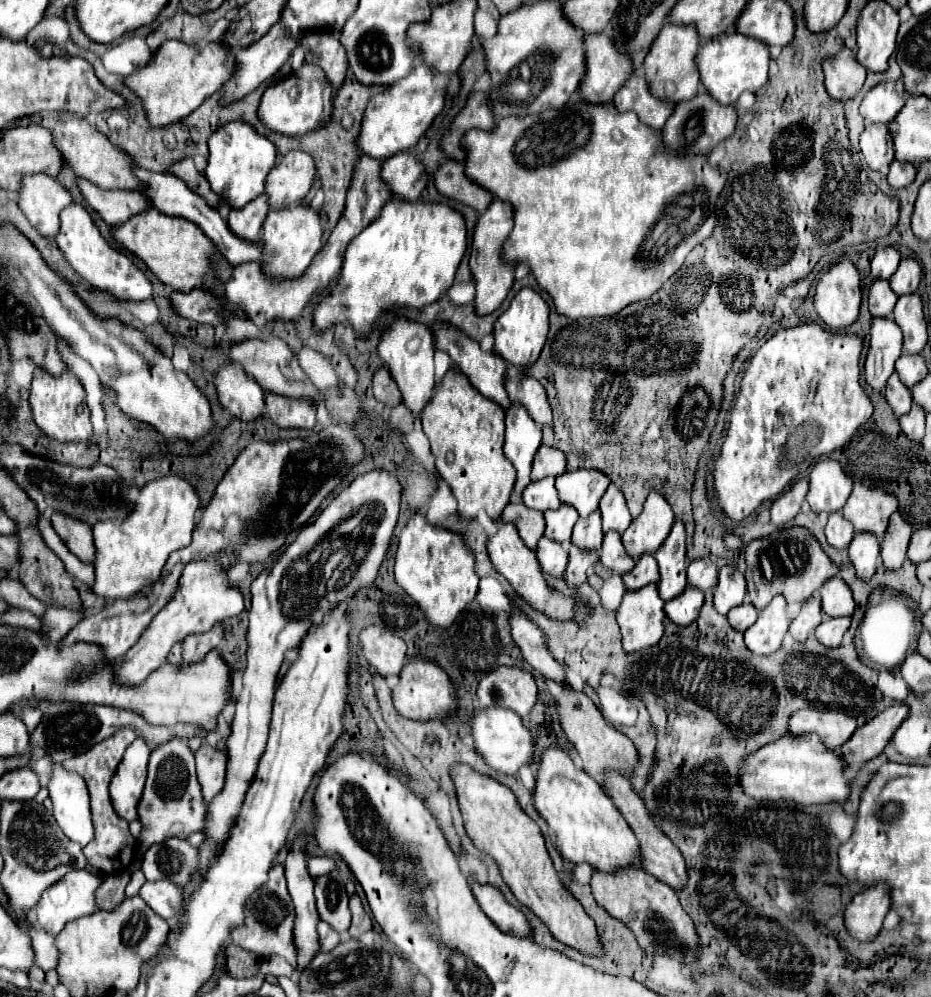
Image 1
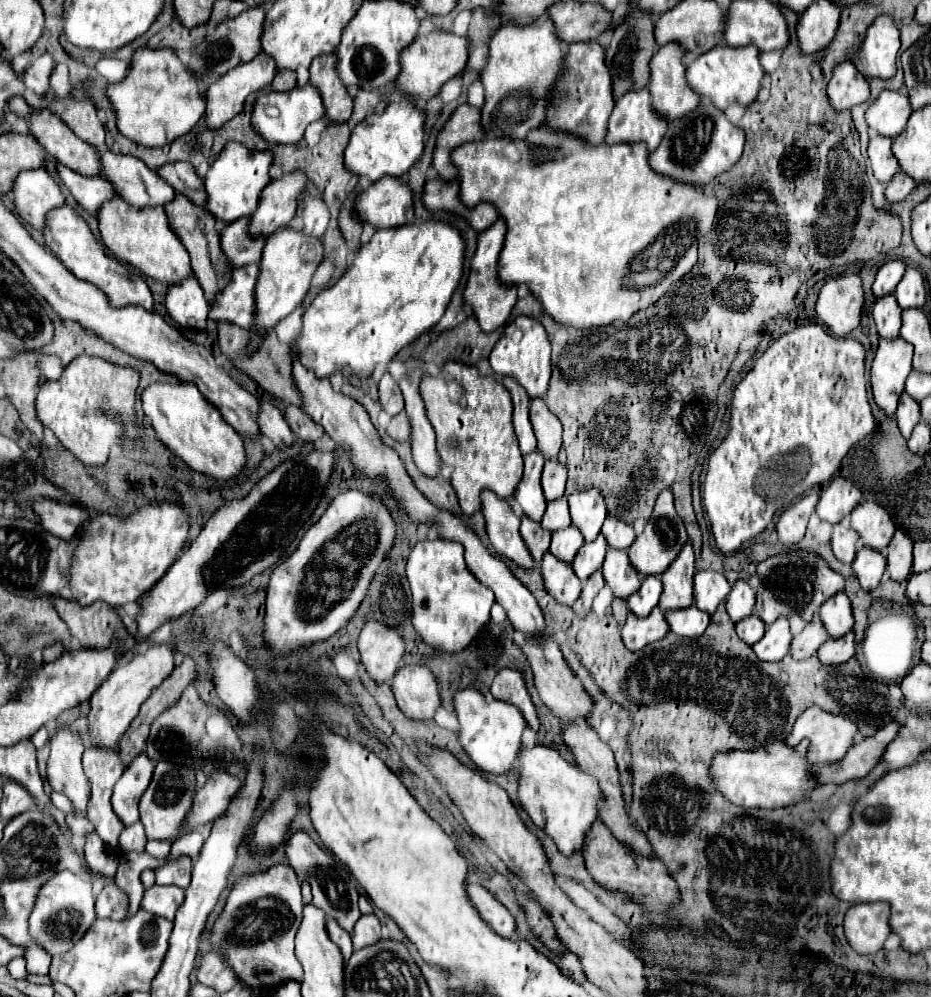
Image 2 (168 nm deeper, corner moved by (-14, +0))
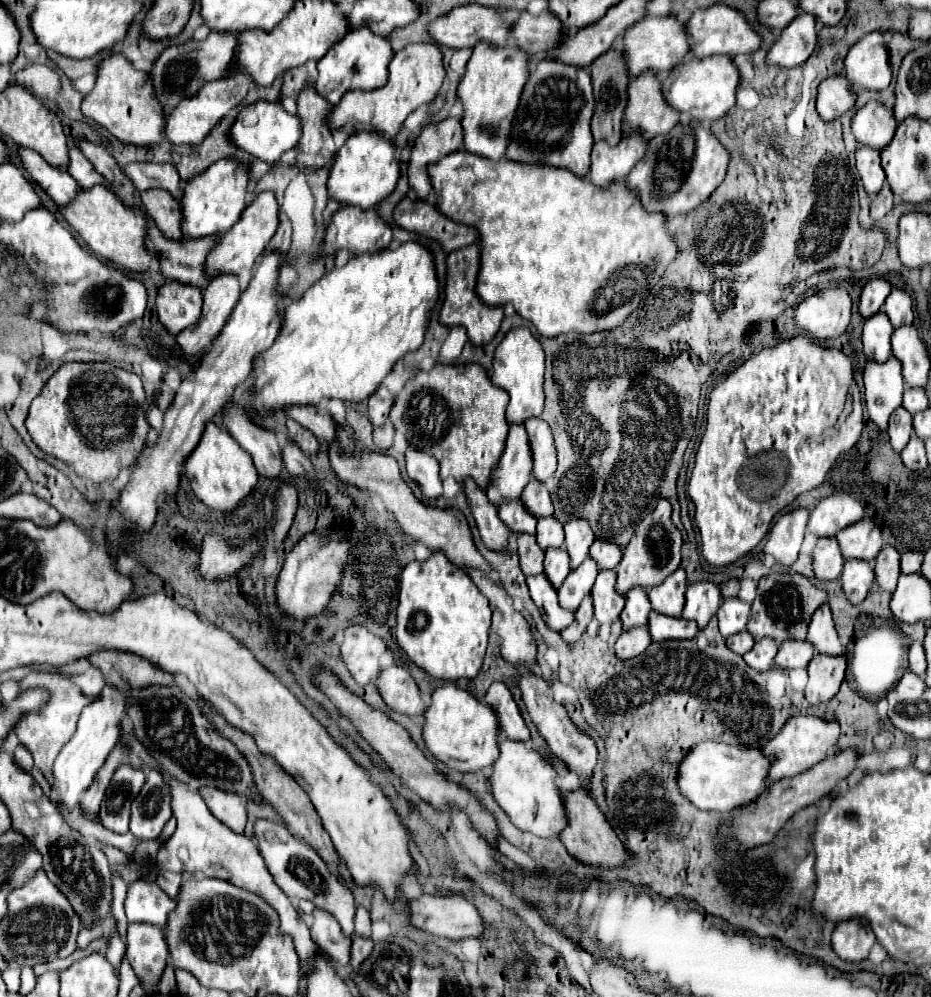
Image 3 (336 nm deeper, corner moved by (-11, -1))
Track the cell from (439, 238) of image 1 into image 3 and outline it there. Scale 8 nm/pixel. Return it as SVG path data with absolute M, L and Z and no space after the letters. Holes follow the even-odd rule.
M404 242L400 248L378 250L354 256L344 268L334 268L310 286L300 300L286 306L282 330L266 352L260 354L262 366L254 380L254 408L260 416L270 416L292 404L318 404L320 400L340 398L348 402L366 400L386 378L392 366L424 342L432 310L440 296L434 254L418 244Z

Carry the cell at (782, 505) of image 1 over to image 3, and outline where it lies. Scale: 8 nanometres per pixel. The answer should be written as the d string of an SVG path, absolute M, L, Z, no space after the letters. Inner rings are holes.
M796 508L792 512L782 514L766 540L764 552L772 554L776 558L776 562L790 566L796 558L798 558L798 550L802 546L802 536L804 536L804 528L808 522L808 510L806 508Z

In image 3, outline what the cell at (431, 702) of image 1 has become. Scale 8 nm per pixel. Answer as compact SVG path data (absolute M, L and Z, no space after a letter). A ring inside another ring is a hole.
M392 666L382 670L378 676L378 692L384 702L400 714L424 716L426 712L418 684L406 668Z

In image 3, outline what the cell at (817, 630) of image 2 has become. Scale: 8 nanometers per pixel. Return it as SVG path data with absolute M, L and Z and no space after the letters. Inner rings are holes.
M786 640L780 644L780 650L774 662L782 668L802 668L814 656L814 646L808 640Z

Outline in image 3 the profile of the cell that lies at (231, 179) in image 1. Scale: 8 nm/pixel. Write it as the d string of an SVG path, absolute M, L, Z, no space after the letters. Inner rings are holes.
M232 158L218 160L212 164L206 172L200 176L194 176L190 184L184 188L184 198L182 198L182 212L184 212L184 224L182 232L186 238L202 238L202 236L212 236L220 232L228 232L236 220L240 220L242 212L246 210L248 202L248 182L250 174L248 168Z

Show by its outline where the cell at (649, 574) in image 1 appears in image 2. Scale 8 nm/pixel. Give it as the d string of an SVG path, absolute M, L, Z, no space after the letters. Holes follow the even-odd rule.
M655 575L645 577L641 589L627 599L629 611L637 617L647 617L651 613L651 609L659 603L661 589L663 589L663 585L661 585L659 577L655 577Z

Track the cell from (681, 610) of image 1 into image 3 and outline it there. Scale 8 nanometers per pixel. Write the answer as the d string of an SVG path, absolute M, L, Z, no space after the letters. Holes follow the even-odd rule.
M650 612L650 634L654 640L684 640L698 632L698 624L686 618L672 618L658 612Z

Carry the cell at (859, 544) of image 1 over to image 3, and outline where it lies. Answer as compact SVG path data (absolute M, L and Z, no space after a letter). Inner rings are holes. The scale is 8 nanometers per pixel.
M846 560L842 570L842 588L852 604L860 604L870 584L874 582L874 568L864 560Z

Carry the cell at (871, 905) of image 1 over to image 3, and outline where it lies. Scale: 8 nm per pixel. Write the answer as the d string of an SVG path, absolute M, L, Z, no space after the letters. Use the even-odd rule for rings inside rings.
M844 920L838 922L832 934L832 948L834 952L848 962L862 962L868 958L870 948L876 944L876 936L870 930L870 926L856 922L856 920Z

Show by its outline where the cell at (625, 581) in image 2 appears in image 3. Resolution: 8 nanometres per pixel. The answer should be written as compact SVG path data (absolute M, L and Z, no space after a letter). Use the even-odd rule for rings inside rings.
M600 570L598 578L592 588L592 600L594 600L594 614L600 624L612 624L618 620L626 596L618 594L616 590L616 572L614 570Z

